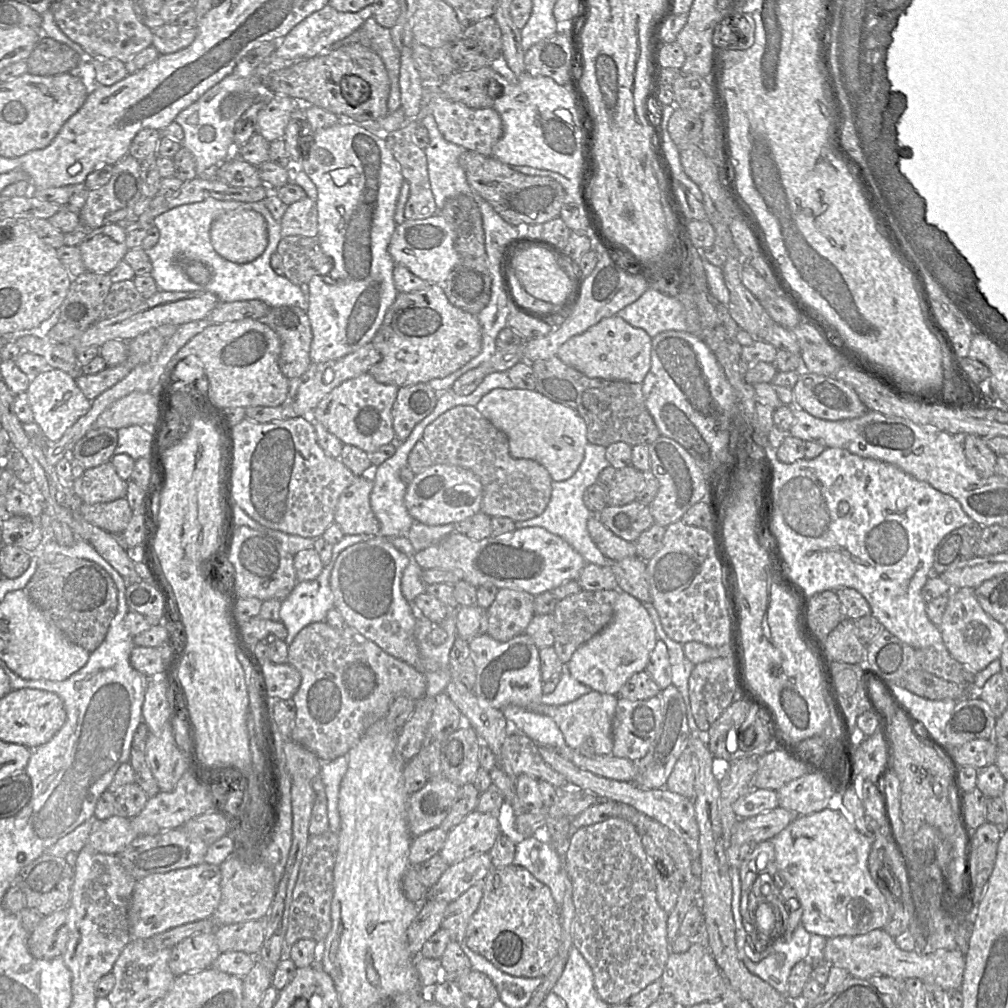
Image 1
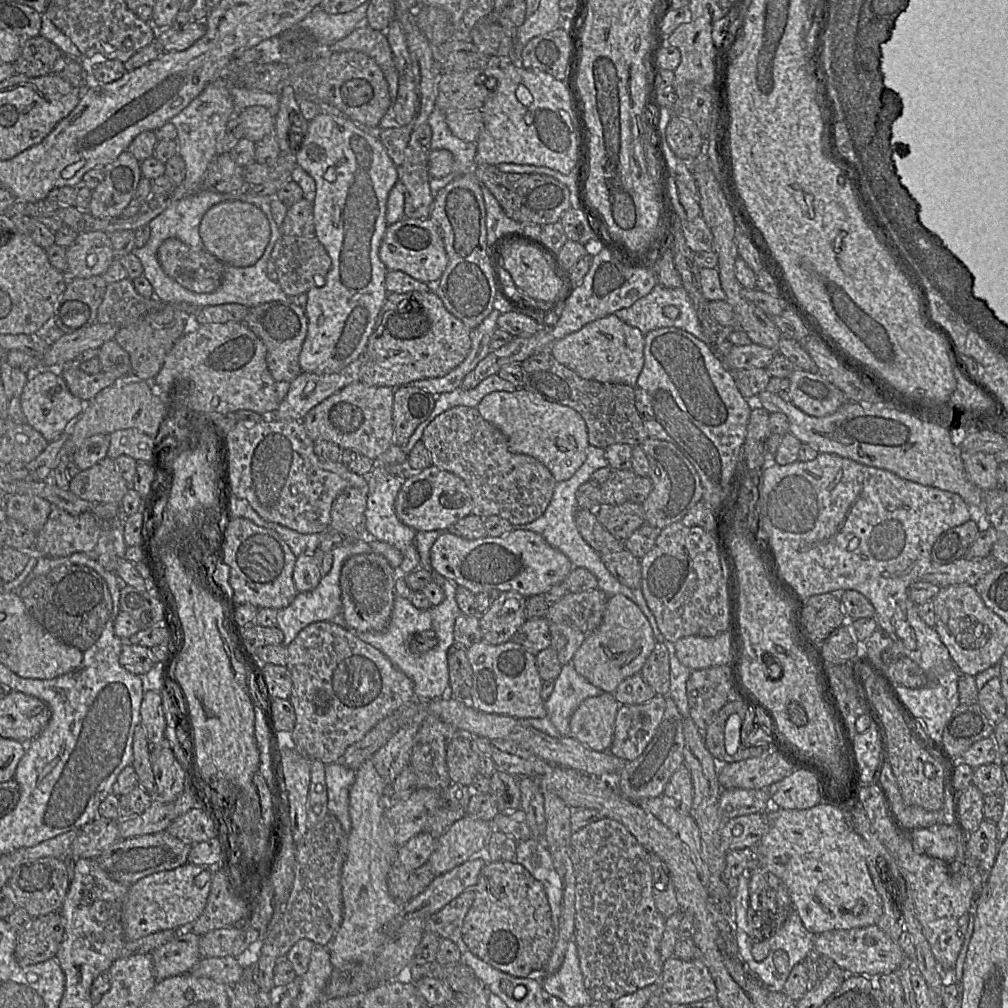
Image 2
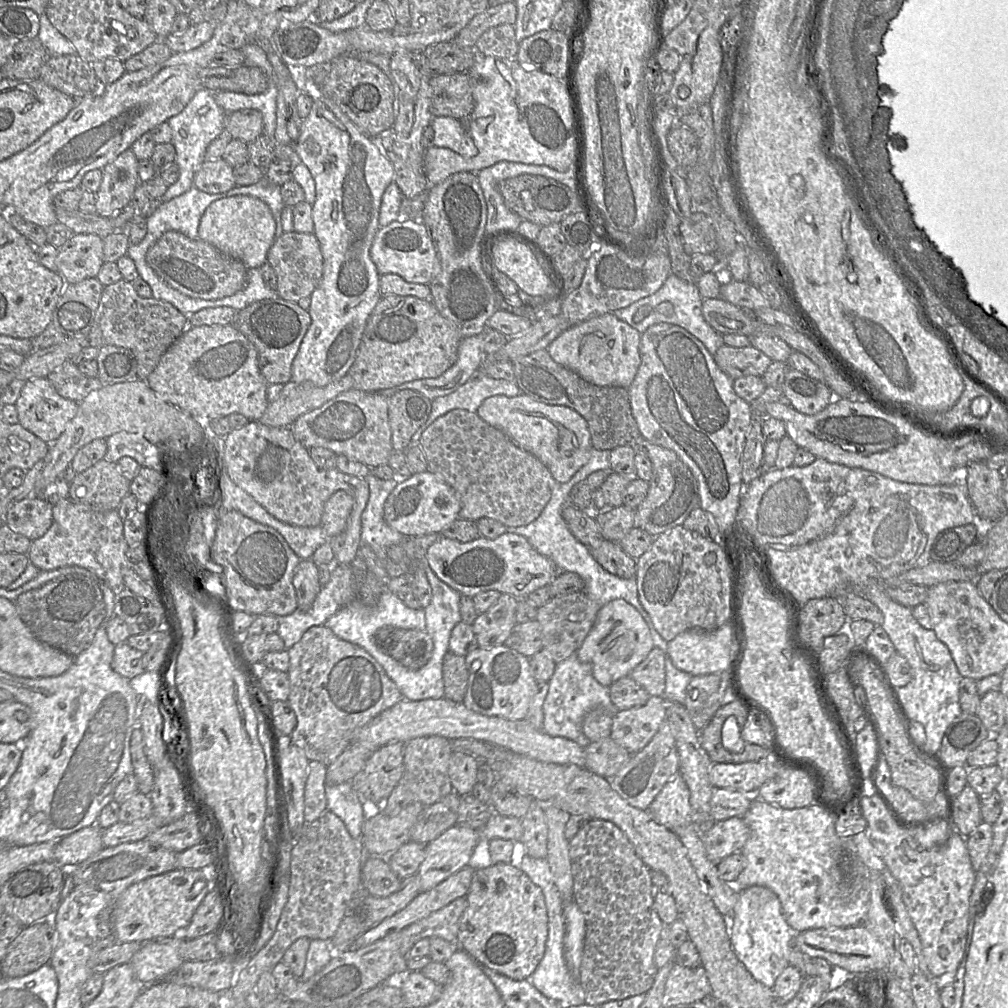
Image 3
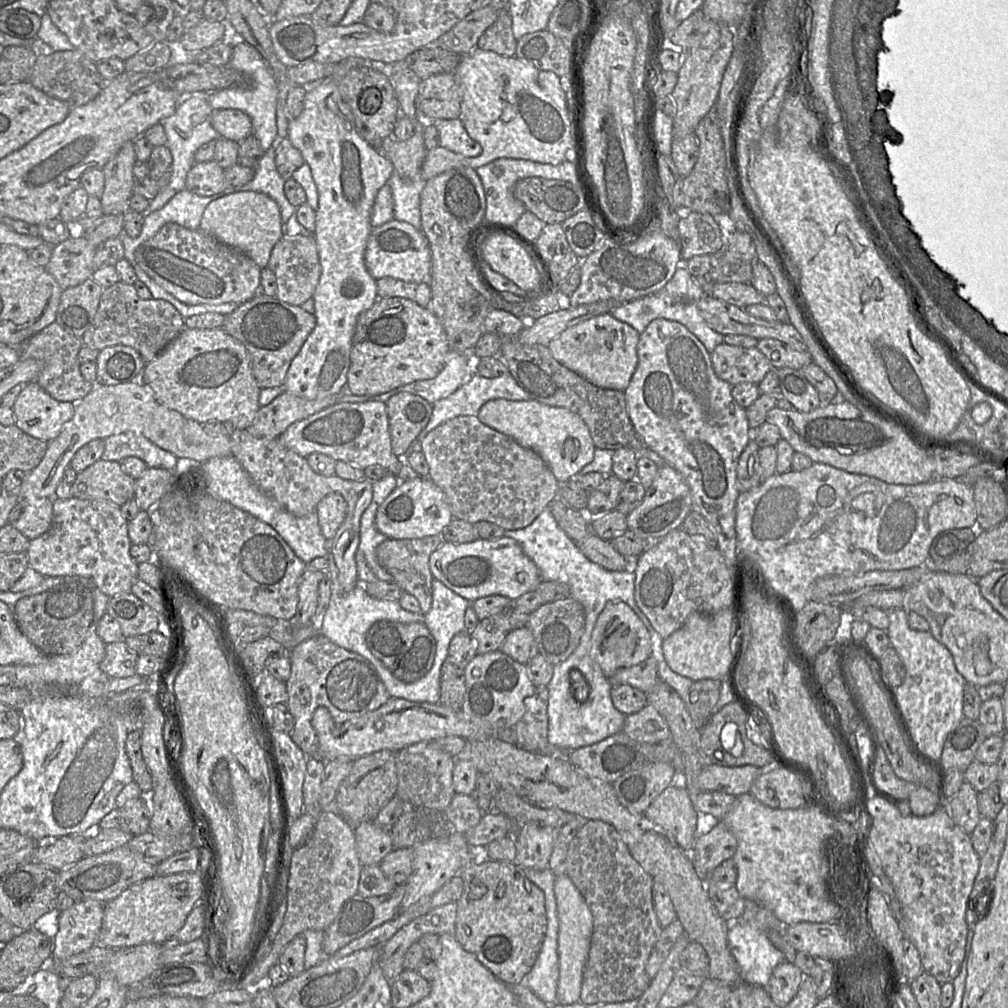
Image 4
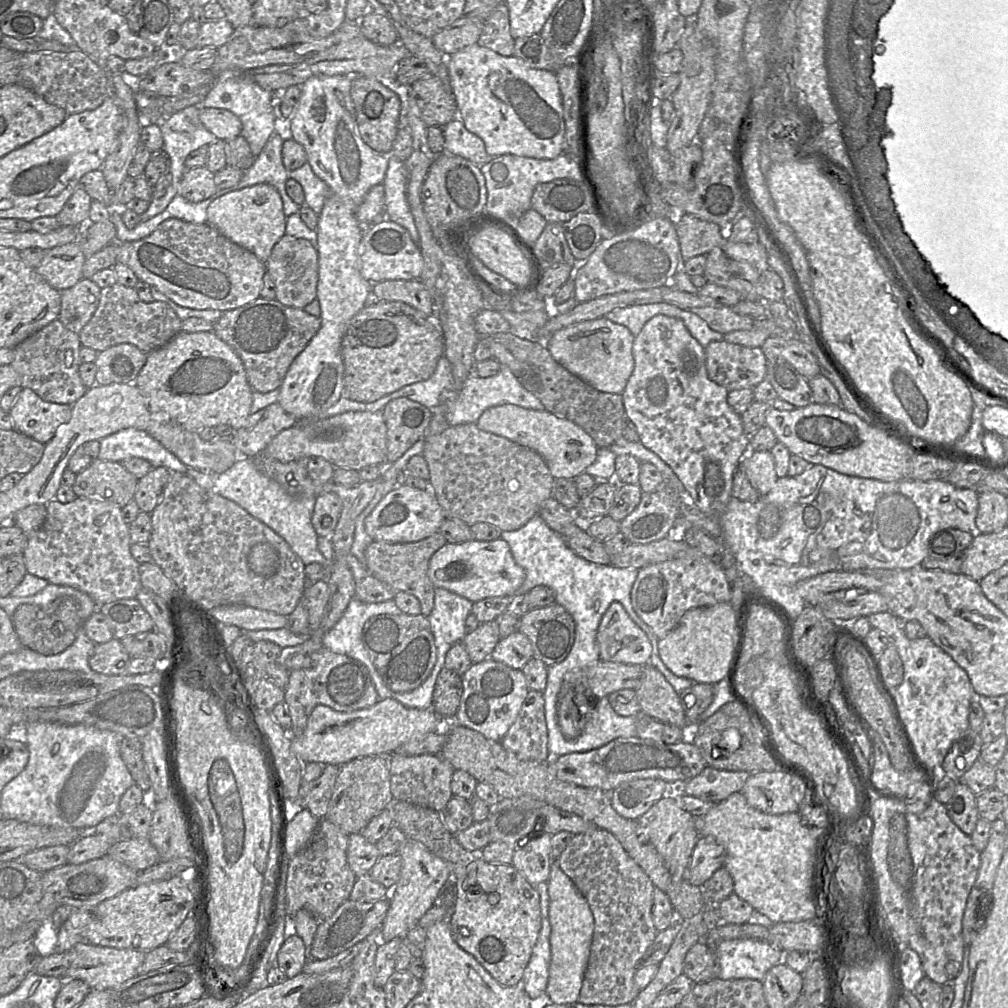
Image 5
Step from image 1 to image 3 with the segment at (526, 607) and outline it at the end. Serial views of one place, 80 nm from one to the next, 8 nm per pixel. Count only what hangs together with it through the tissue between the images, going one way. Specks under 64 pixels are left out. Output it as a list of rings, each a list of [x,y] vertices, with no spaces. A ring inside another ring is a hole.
[[[501,593],[497,601],[486,612],[477,616],[472,628],[478,647],[490,649],[504,644],[517,624],[518,603],[518,598]]]

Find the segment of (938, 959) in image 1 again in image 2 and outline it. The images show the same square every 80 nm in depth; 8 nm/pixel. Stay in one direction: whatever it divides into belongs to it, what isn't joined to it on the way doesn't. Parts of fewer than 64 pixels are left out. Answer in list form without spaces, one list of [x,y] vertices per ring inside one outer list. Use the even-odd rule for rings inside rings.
[[[878,925],[845,930],[830,930],[814,935],[813,954],[826,955],[844,971],[853,975],[877,978],[896,971],[901,965],[910,963],[899,946]]]

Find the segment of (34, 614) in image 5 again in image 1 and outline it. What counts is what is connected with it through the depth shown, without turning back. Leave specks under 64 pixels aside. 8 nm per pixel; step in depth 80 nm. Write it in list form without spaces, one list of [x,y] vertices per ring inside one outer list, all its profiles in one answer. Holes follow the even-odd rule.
[[[57,555],[53,561],[37,566],[24,590],[68,640],[90,653],[104,641],[118,609],[118,589],[114,580],[102,566],[88,559]]]

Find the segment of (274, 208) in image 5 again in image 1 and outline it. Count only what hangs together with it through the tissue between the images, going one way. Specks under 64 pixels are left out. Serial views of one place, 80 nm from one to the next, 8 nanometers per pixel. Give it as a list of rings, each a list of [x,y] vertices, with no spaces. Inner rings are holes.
[[[234,210],[213,221],[210,237],[220,256],[233,263],[245,264],[258,258],[267,247],[267,224],[256,211]]]

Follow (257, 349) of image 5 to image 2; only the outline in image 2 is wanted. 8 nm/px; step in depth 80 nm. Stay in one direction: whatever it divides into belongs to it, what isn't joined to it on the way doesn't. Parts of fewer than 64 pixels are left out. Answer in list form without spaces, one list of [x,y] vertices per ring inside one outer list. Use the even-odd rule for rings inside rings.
[[[268,302],[249,308],[244,323],[262,340],[267,355],[268,369],[276,382],[292,382],[302,373],[299,365],[299,355],[308,330],[308,319],[304,310],[291,302]]]

